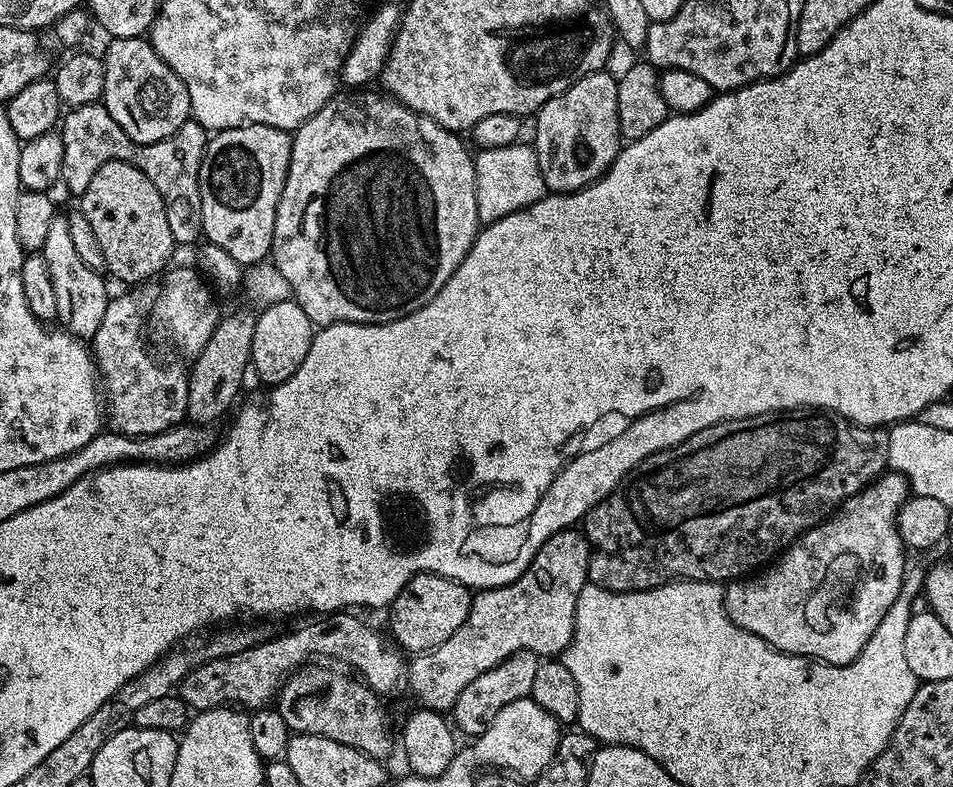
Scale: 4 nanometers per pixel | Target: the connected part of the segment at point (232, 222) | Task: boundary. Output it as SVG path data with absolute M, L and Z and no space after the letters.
M243 124L241 128L227 128L224 132L215 133L209 139L208 145L204 147L204 157L202 158L202 166L200 167L200 193L202 194L202 233L203 239L214 246L222 246L222 250L226 250L226 254L230 254L230 258L234 258L234 262L238 262L242 266L251 266L269 259L272 251L272 239L274 238L274 218L276 217L276 207L280 201L280 195L284 189L286 182L286 174L290 166L290 154L292 153L292 136L283 128L275 128L274 126L266 126L265 124Z

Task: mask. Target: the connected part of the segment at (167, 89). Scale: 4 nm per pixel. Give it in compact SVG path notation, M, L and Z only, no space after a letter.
M139 36L122 38L121 40L112 38L107 41L108 49L102 52L104 61L104 95L102 103L104 109L122 126L122 130L136 144L153 144L159 140L164 140L168 136L173 136L175 132L185 124L190 118L192 107L186 86L166 62L153 50L151 43L147 39Z

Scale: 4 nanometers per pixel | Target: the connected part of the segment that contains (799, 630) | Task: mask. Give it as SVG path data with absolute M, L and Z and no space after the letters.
M888 470L877 476L871 484L867 484L862 491L854 494L850 499L844 501L839 508L835 509L831 513L830 518L821 520L816 527L807 529L799 539L789 544L779 559L767 570L764 570L769 570L769 572L761 571L751 578L737 578L731 581L724 588L724 610L728 615L728 619L732 623L737 624L742 630L746 630L750 634L762 638L771 648L776 649L777 652L786 652L789 656L804 656L808 657L809 660L823 661L826 664L850 664L852 659L865 647L867 640L882 620L883 615L886 614L887 610L892 607L892 603L898 598L906 560L905 558L903 559L905 549L900 543L900 535L896 532L896 516L900 513L900 508L903 506L905 500L908 499L909 495L910 489L908 482L900 473Z

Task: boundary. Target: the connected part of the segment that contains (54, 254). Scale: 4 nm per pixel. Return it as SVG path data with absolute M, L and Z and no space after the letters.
M57 214L50 222L42 255L48 266L50 282L53 284L54 302L57 303L56 320L64 324L73 336L95 336L98 326L102 326L102 314L106 314L110 293L100 277L101 273L86 266L86 262L78 258L74 250L74 241L70 238L70 226L63 215Z

